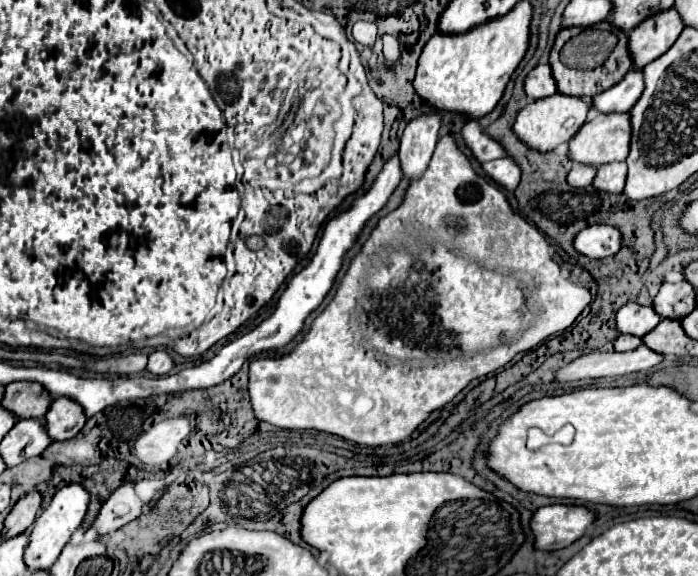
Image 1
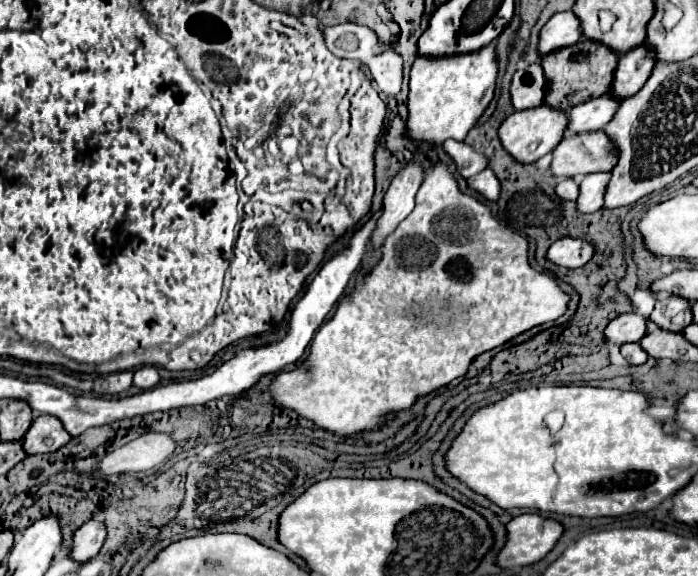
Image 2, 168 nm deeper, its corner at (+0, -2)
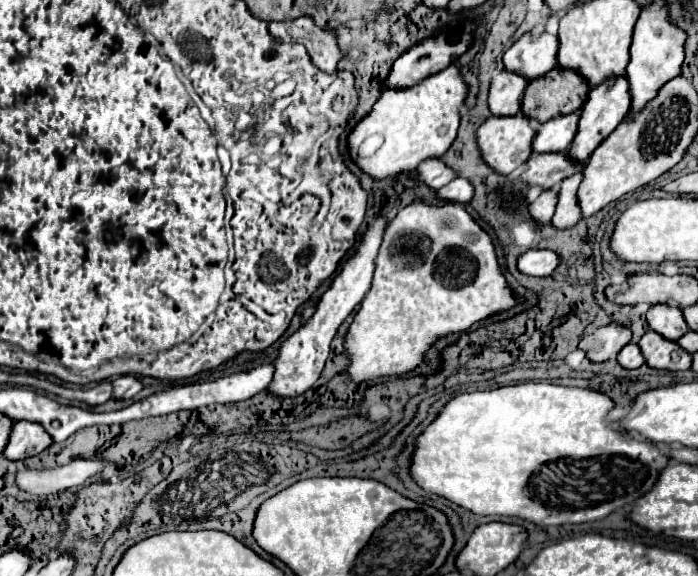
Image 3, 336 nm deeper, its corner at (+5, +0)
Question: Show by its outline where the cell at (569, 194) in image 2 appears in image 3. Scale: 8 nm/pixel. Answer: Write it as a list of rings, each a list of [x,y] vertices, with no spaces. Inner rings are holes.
[[[552,189],[542,191],[540,197],[528,205],[528,213],[530,213],[532,221],[536,221],[540,225],[548,225],[550,217],[554,215],[554,201],[558,201],[556,191],[552,191]]]

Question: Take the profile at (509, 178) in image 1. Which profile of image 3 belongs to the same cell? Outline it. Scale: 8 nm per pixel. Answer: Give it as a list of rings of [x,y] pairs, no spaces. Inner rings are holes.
[[[458,177],[458,179],[452,179],[448,185],[440,187],[436,191],[436,197],[442,201],[448,201],[448,203],[466,205],[472,199],[472,185],[470,185],[470,181]]]

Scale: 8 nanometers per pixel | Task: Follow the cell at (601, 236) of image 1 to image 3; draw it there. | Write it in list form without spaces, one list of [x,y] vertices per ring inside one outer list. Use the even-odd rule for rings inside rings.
[[[530,249],[518,257],[518,271],[532,277],[548,277],[558,267],[558,257],[548,249]]]

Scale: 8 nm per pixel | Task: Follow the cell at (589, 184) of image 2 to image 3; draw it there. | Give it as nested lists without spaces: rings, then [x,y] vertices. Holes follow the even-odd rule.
[[[574,173],[574,175],[566,177],[560,183],[556,213],[554,213],[552,221],[550,221],[552,227],[556,227],[556,229],[570,229],[570,227],[574,227],[582,219],[582,213],[580,213],[578,203],[576,203],[578,181],[582,181],[582,175]]]

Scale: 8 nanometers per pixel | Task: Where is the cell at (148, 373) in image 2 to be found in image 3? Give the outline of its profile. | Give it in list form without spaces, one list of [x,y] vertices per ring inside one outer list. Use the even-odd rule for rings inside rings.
[[[122,375],[112,381],[112,387],[112,399],[132,399],[142,389],[142,383],[134,375]]]

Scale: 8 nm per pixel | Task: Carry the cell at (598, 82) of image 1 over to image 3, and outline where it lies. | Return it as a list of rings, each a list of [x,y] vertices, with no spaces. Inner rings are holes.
[[[552,69],[546,77],[540,77],[538,81],[532,81],[524,95],[522,95],[522,113],[538,123],[544,123],[548,119],[554,119],[554,117],[560,117],[560,115],[568,115],[568,113],[574,113],[578,111],[584,103],[586,103],[586,97],[588,97],[588,83],[578,77],[576,73],[572,71],[560,71],[560,69]]]

